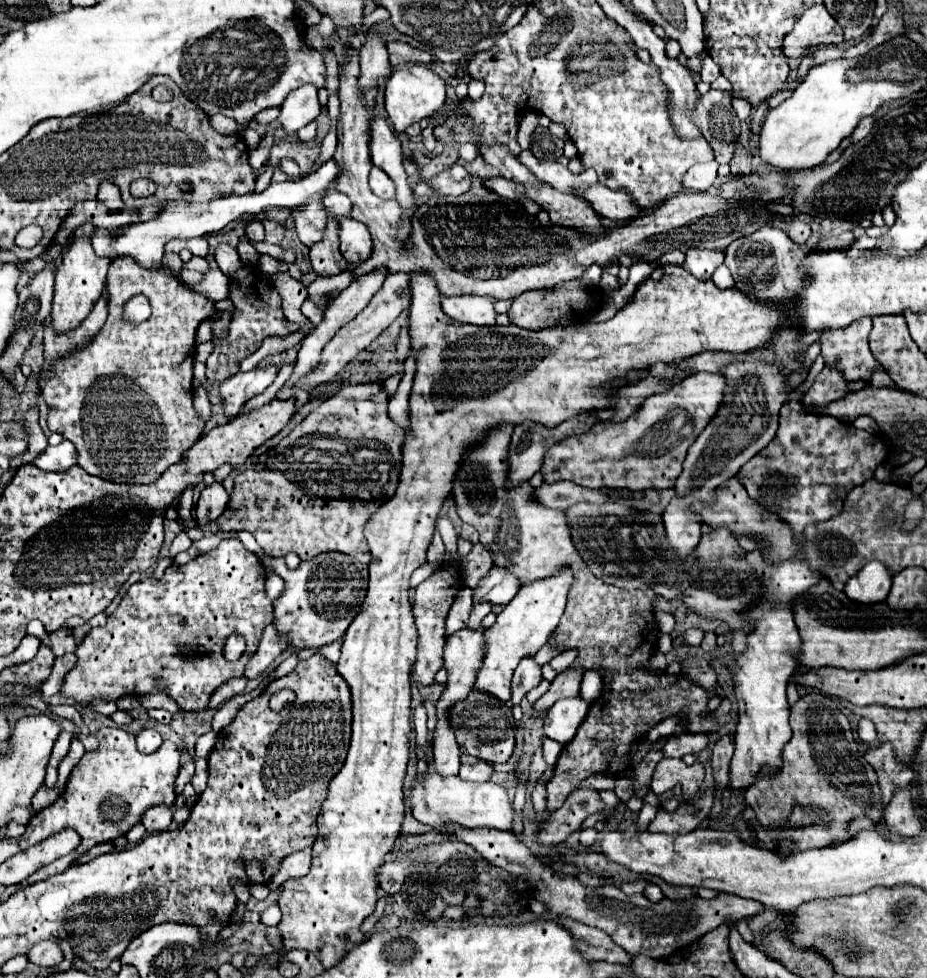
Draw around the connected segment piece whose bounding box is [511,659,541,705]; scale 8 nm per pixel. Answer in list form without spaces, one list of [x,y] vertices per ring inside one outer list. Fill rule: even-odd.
[[[521,661],[519,663],[519,667],[515,669],[515,675],[513,675],[513,697],[511,697],[511,701],[517,705],[519,701],[521,701],[521,697],[525,697],[527,695],[527,691],[531,689],[531,687],[535,687],[537,683],[533,683],[533,679],[531,679],[531,675],[535,675],[537,677],[537,681],[541,679],[541,667],[539,665],[535,665],[533,661]],[[525,669],[531,669],[531,671],[525,671]]]

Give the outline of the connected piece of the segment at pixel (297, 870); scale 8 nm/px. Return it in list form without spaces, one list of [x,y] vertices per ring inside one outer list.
[[[311,847],[287,855],[287,857],[281,861],[281,869],[279,869],[277,875],[267,883],[267,887],[269,887],[271,891],[277,891],[279,883],[283,883],[283,881],[287,881],[287,879],[293,879],[293,877],[307,875],[309,865],[311,865]]]

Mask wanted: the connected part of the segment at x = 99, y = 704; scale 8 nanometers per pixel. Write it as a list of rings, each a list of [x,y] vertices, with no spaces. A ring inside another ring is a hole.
[[[99,699],[99,701],[91,701],[89,703],[93,711],[97,711],[99,715],[105,715],[105,717],[111,717],[115,711],[117,711],[117,705],[113,701],[107,701],[107,699]]]

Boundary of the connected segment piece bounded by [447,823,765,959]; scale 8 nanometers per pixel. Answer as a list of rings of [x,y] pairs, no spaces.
[[[449,823],[447,833],[453,839],[473,845],[493,865],[507,869],[513,875],[527,877],[535,887],[535,899],[543,901],[553,913],[603,929],[607,935],[613,937],[613,941],[619,947],[623,947],[625,951],[633,955],[645,953],[647,957],[653,957],[653,959],[667,959],[677,949],[687,947],[691,941],[697,941],[699,937],[719,927],[727,919],[737,921],[741,917],[753,917],[765,909],[759,901],[741,899],[737,895],[725,895],[725,893],[721,893],[715,899],[701,899],[701,897],[691,899],[691,901],[663,899],[659,903],[651,903],[643,895],[625,895],[615,885],[603,885],[603,887],[593,889],[593,887],[581,885],[577,877],[573,875],[565,875],[565,877],[555,875],[553,869],[543,867],[535,859],[535,855],[527,849],[527,845],[513,831],[467,829],[457,823]]]

